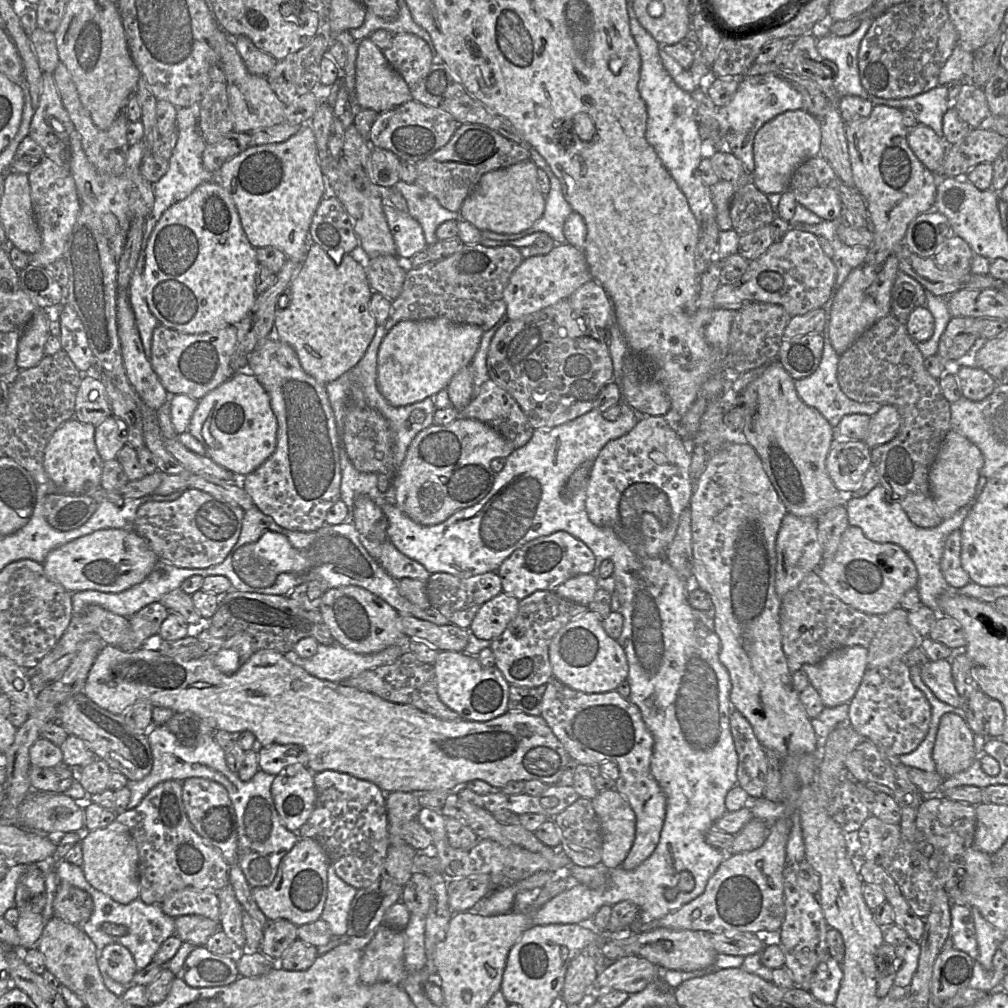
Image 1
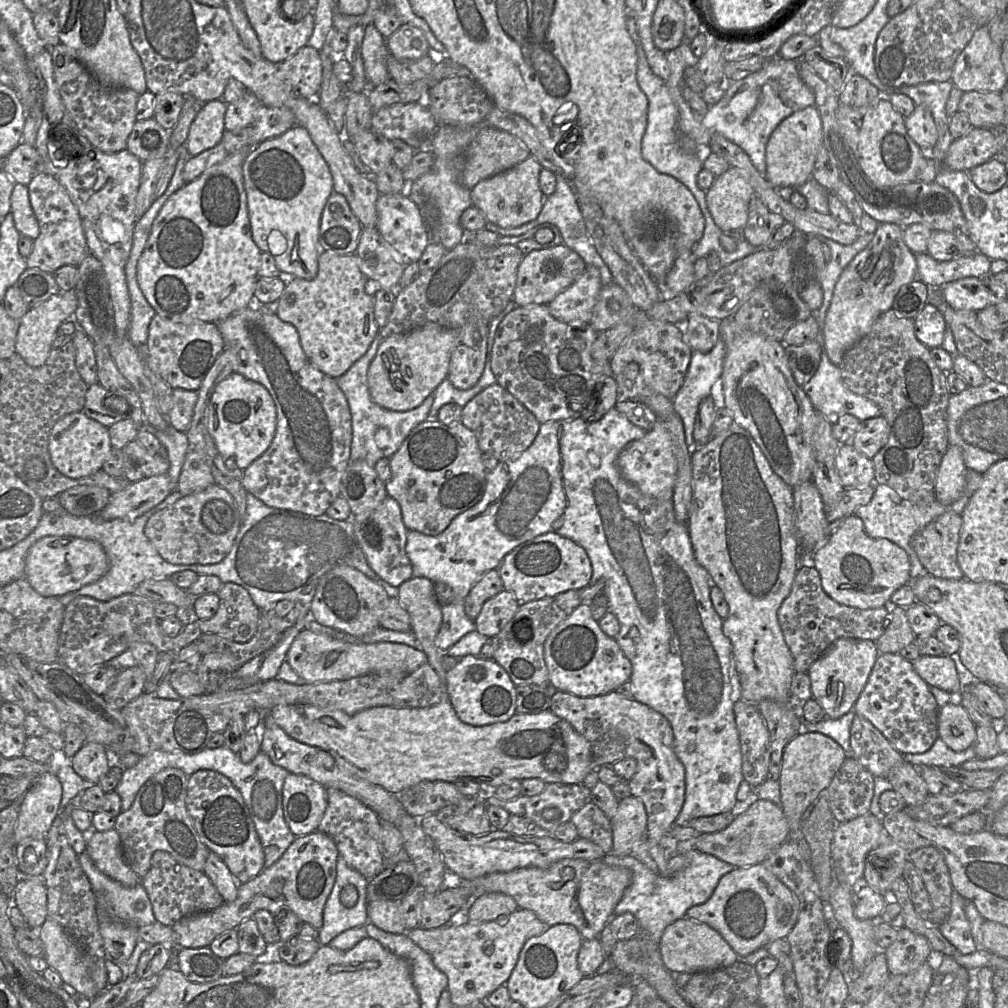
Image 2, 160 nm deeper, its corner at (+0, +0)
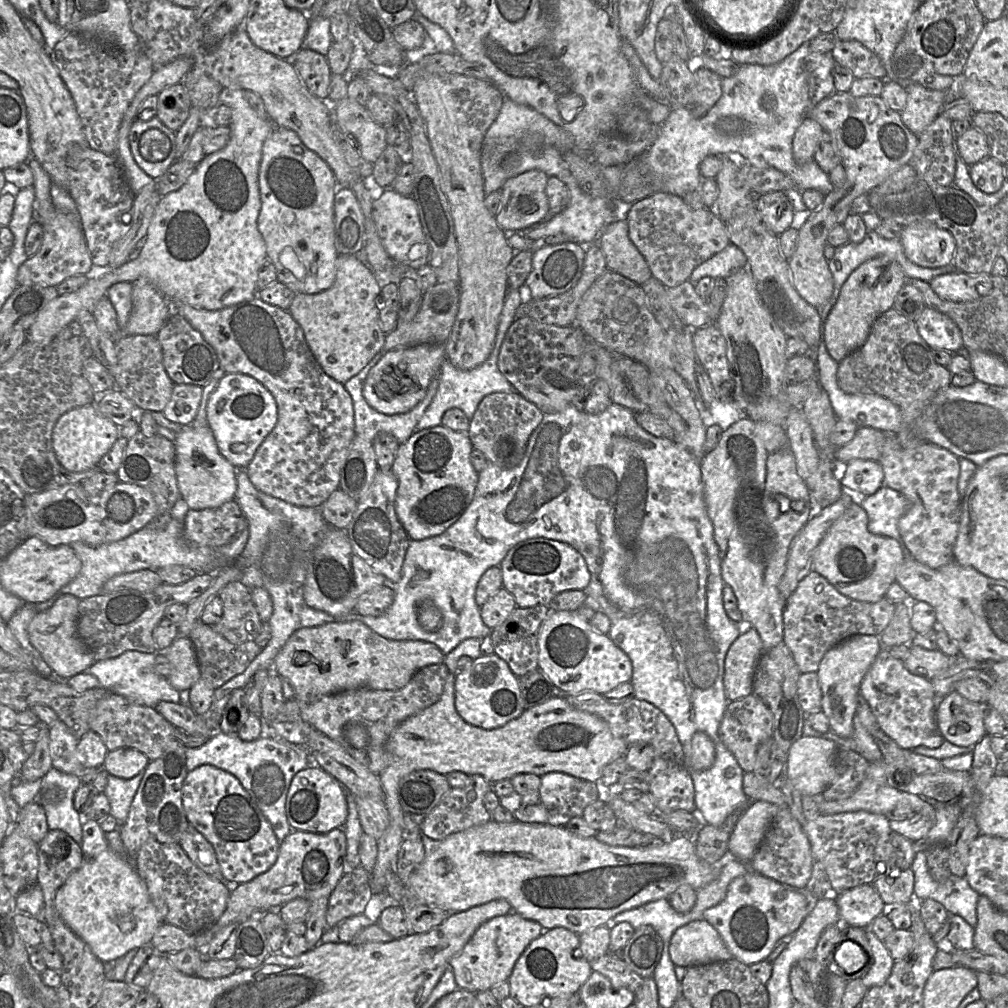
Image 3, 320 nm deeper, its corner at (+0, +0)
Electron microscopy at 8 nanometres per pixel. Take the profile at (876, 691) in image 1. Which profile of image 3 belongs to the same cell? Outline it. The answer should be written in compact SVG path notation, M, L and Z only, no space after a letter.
M882 648L860 684L860 694L869 704L880 729L904 750L924 746L938 748L944 742L934 706L935 690L930 680L911 674L903 661L893 658L889 648Z

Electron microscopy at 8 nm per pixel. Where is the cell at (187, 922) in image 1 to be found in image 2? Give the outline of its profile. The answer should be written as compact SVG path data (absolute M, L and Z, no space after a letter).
M314 831L296 837L283 855L270 867L240 884L233 902L224 902L217 909L185 916L172 929L176 935L176 948L209 947L215 938L228 930L236 929L244 920L252 918L260 909L275 916L282 909L294 912L303 923L317 930L323 925L323 910L336 879L339 852L333 839L327 834Z

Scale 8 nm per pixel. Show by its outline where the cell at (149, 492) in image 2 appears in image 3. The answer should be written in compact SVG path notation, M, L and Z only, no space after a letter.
M120 481L97 495L89 495L80 483L66 484L26 494L24 504L30 536L37 536L53 546L70 545L73 542L98 546L119 541L158 516L157 504L147 489Z

